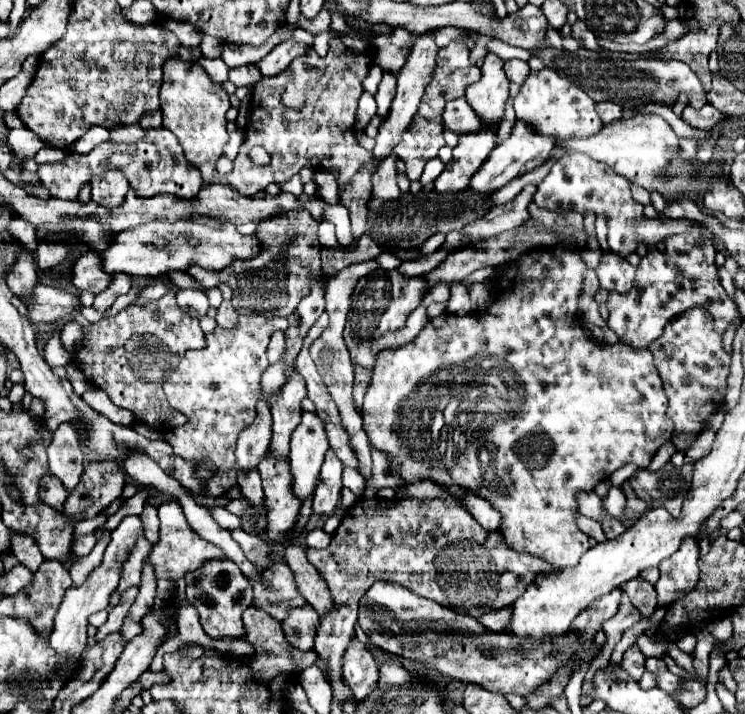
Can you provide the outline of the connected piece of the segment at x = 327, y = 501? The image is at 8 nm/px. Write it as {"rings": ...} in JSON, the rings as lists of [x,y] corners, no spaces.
{"rings":[[[329,449],[319,473],[315,499],[313,499],[313,511],[317,515],[331,515],[339,505],[341,489],[343,489],[343,483],[341,483],[343,467],[345,465],[339,461],[339,457]]]}

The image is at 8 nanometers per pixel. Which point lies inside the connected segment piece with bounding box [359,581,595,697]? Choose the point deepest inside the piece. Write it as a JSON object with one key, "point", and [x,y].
{"point":[399,622]}

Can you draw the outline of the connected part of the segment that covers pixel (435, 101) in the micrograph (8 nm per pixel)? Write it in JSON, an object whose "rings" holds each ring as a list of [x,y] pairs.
{"rings":[[[457,39],[453,43],[449,43],[447,47],[439,49],[437,53],[437,65],[433,71],[433,79],[425,89],[425,95],[419,103],[419,109],[413,117],[413,123],[409,125],[409,129],[403,133],[403,141],[401,141],[401,149],[405,151],[403,155],[407,159],[401,159],[407,165],[407,177],[409,179],[419,179],[423,173],[423,167],[427,163],[429,157],[437,155],[437,151],[443,147],[443,125],[441,125],[441,113],[445,111],[445,103],[451,99],[457,99],[461,95],[465,95],[465,89],[473,83],[477,83],[477,77],[481,77],[481,69],[477,65],[471,65],[469,61],[469,45],[465,39]]]}

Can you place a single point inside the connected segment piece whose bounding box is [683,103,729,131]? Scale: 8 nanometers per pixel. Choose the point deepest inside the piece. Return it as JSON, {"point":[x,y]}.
{"point":[707,117]}

